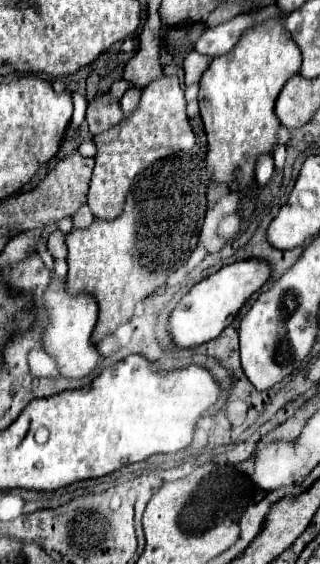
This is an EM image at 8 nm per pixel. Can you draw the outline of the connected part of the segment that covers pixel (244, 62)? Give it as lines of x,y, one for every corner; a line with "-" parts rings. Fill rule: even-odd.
272,19
266,25
258,25
242,35
238,45
216,59
212,59
210,67
204,71
200,81
200,115
204,121
204,131
208,137
208,153
206,153
206,167
208,179
214,183
228,185
230,191
242,193
254,185
254,169
256,161
262,153
274,153
278,145
278,129
280,121
274,113
274,103
278,93
282,91
284,83
300,71
302,55
294,39
288,31
284,31
280,19

